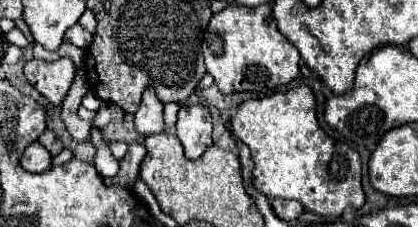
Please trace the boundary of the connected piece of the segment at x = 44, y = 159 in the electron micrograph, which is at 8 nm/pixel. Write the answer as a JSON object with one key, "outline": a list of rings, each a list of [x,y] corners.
{"outline":[[[34,142],[24,150],[20,164],[26,172],[44,172],[52,166],[52,156],[38,142]]]}

